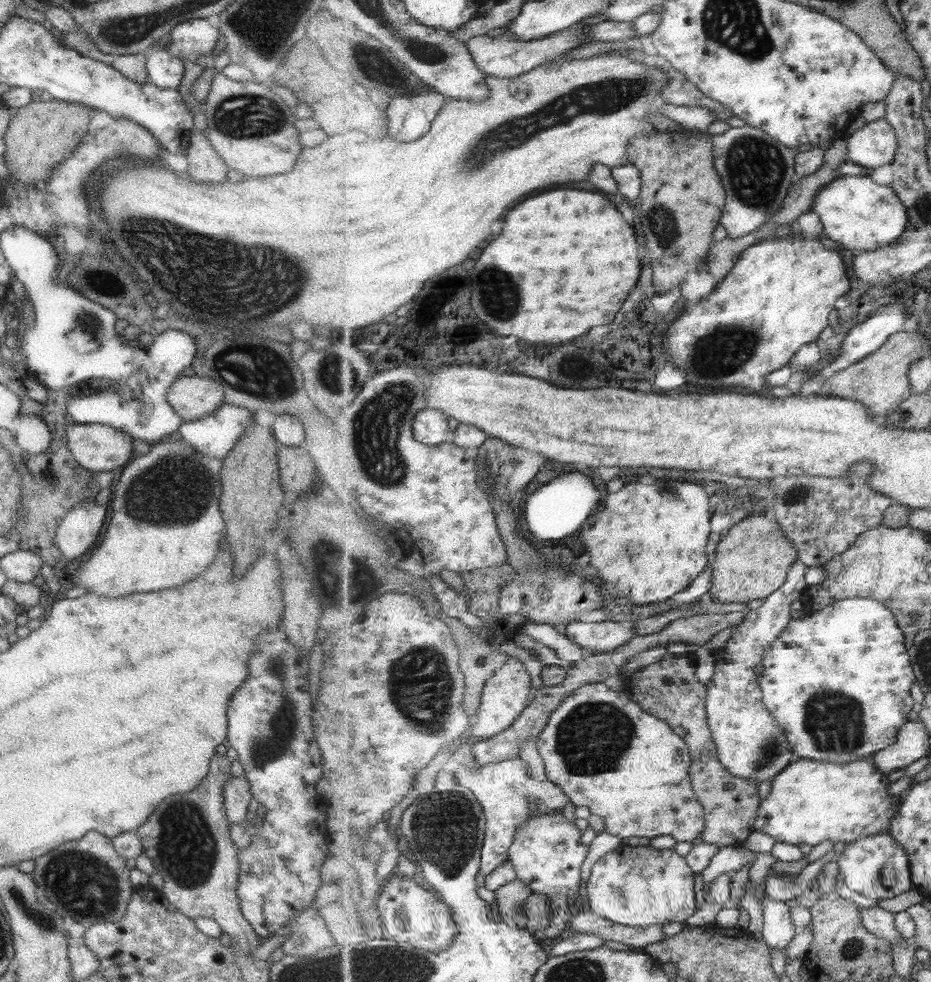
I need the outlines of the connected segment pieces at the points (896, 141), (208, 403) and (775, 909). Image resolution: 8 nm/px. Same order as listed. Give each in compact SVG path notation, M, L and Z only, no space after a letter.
M885 116L867 122L847 137L847 157L871 170L892 165L900 150L900 138Z
M181 374L165 393L173 412L185 422L210 415L224 400L224 390L216 378Z
M763 897L762 905L764 906L763 939L773 952L775 949L784 949L799 932L791 914L790 904L788 901Z

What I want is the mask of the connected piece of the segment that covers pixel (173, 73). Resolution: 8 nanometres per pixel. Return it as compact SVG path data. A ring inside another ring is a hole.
M154 45L147 51L148 82L157 88L176 89L183 78L183 65L172 49Z

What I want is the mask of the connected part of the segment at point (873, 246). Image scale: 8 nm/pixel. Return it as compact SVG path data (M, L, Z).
M869 174L847 176L826 186L815 200L812 212L819 215L823 236L832 244L850 251L879 250L896 244L909 225L908 208L893 188L877 184Z

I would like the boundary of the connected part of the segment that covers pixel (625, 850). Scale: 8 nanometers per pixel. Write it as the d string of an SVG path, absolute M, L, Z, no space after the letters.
M622 844L617 850L606 854L593 869L587 884L587 898L592 912L617 924L630 927L648 927L654 924L673 924L686 920L696 913L697 873L689 866L686 857L679 856L675 849L655 849L647 846Z

